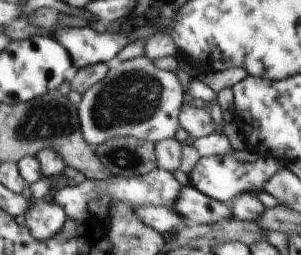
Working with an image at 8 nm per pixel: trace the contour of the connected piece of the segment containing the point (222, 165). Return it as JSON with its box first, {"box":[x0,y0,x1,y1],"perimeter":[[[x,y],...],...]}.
{"box":[187,154,280,203],"perimeter":[[[230,154],[200,156],[192,170],[187,175],[189,185],[213,198],[214,201],[229,203],[237,195],[242,193],[254,194],[262,190],[262,185],[280,169],[279,160],[269,156],[261,156],[252,162],[237,161]]]}

